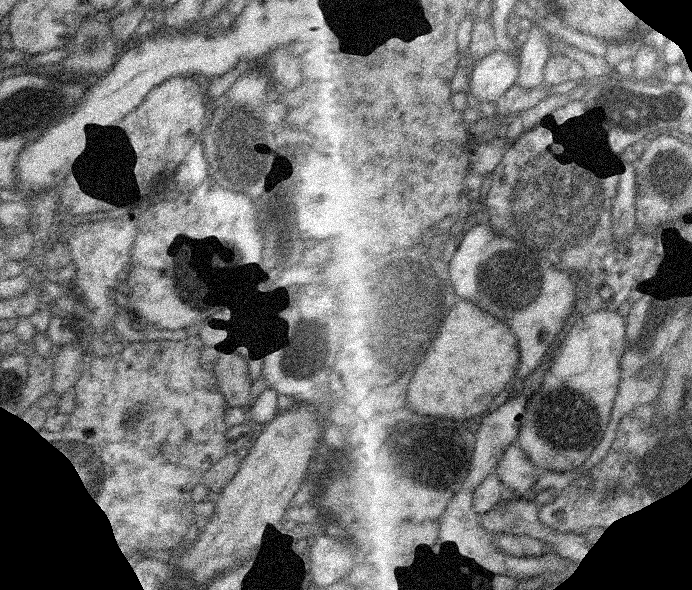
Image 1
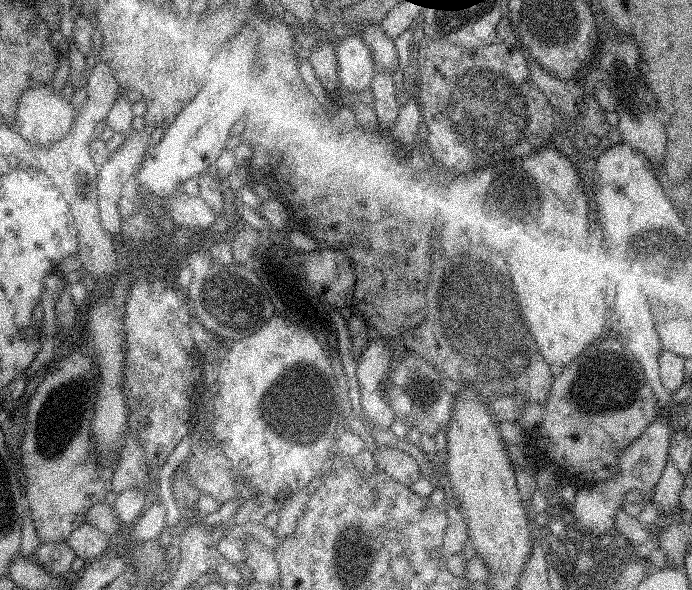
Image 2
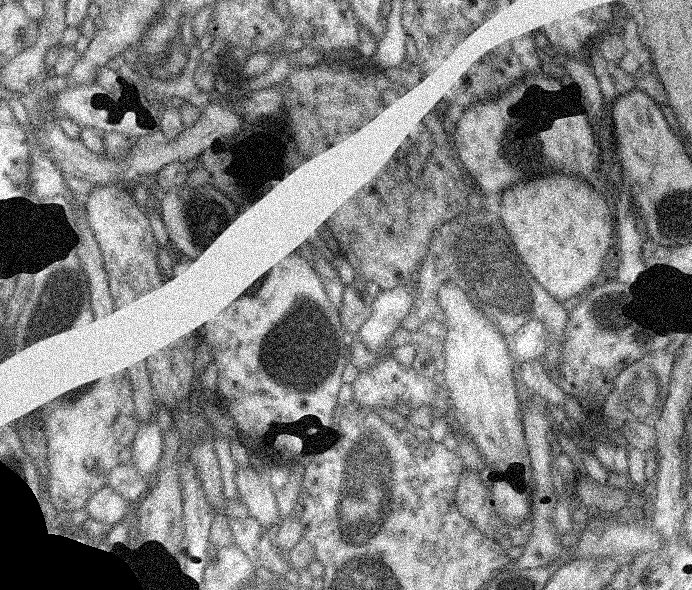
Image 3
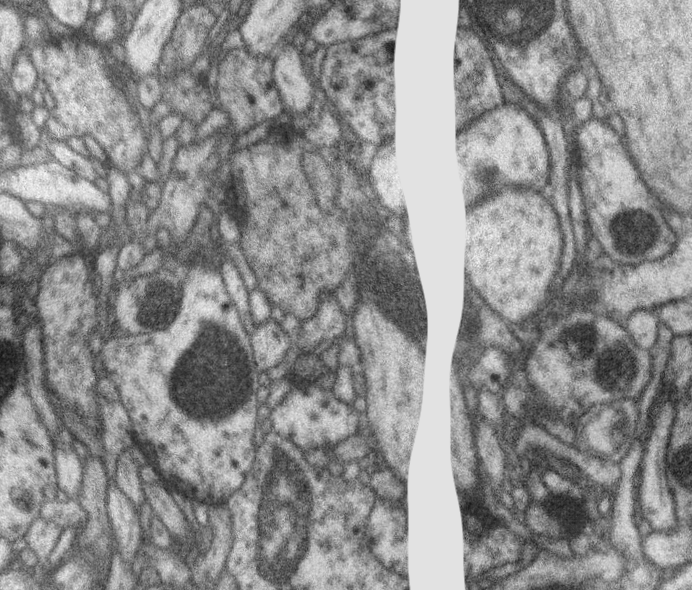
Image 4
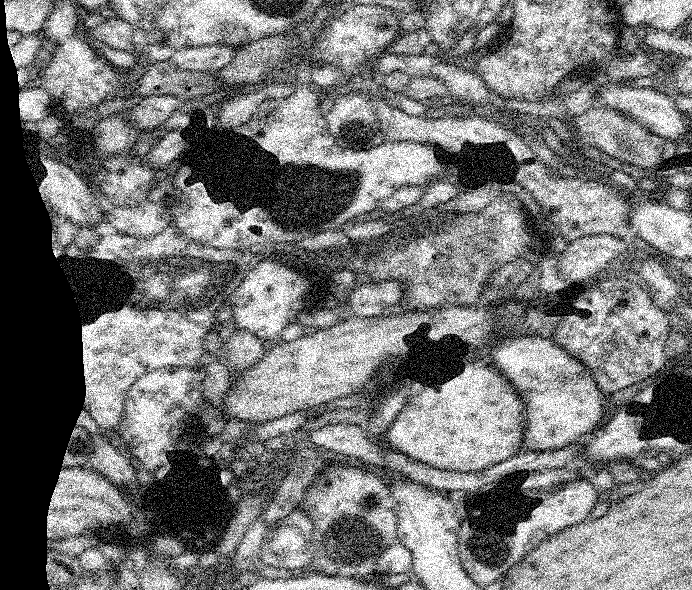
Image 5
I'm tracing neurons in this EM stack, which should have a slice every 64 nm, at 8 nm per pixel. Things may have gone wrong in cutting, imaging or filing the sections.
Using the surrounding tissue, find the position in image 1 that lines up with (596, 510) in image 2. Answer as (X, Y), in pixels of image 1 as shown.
(340, 560)

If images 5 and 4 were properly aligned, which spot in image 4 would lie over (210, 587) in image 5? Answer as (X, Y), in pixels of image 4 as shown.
(632, 513)

